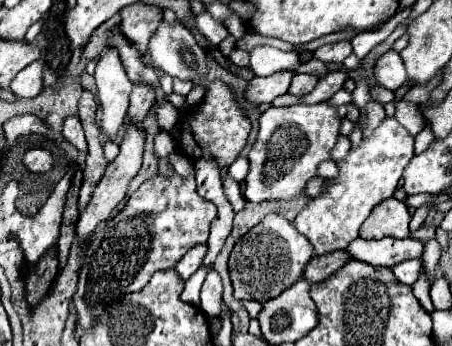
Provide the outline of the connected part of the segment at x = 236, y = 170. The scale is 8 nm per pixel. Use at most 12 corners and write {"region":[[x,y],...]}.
{"region":[[239,157],[229,165],[229,175],[243,181],[249,161]]}

